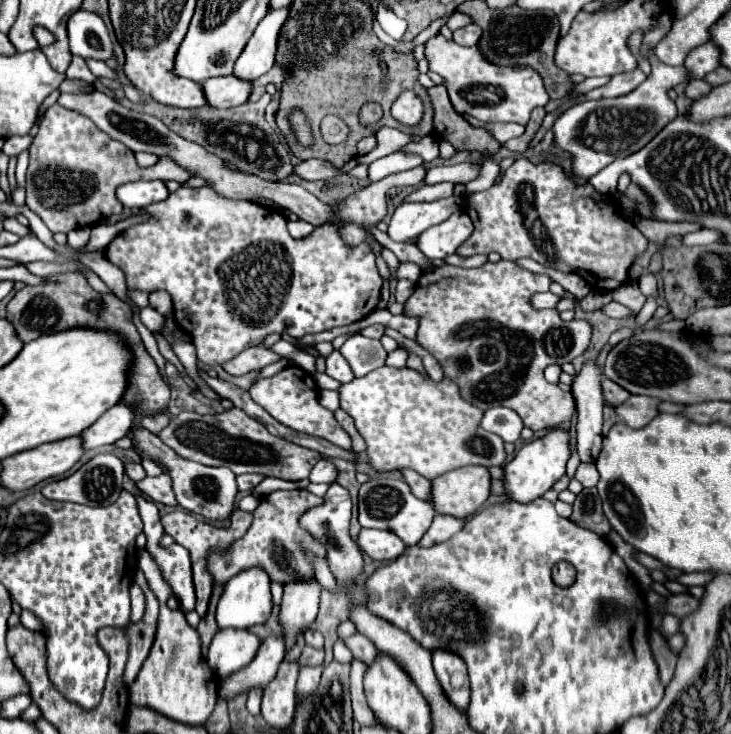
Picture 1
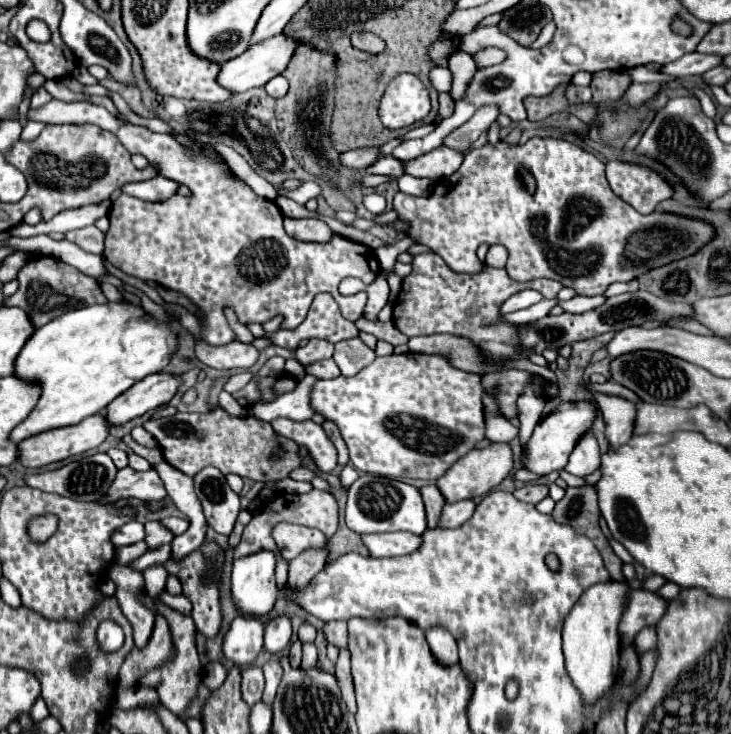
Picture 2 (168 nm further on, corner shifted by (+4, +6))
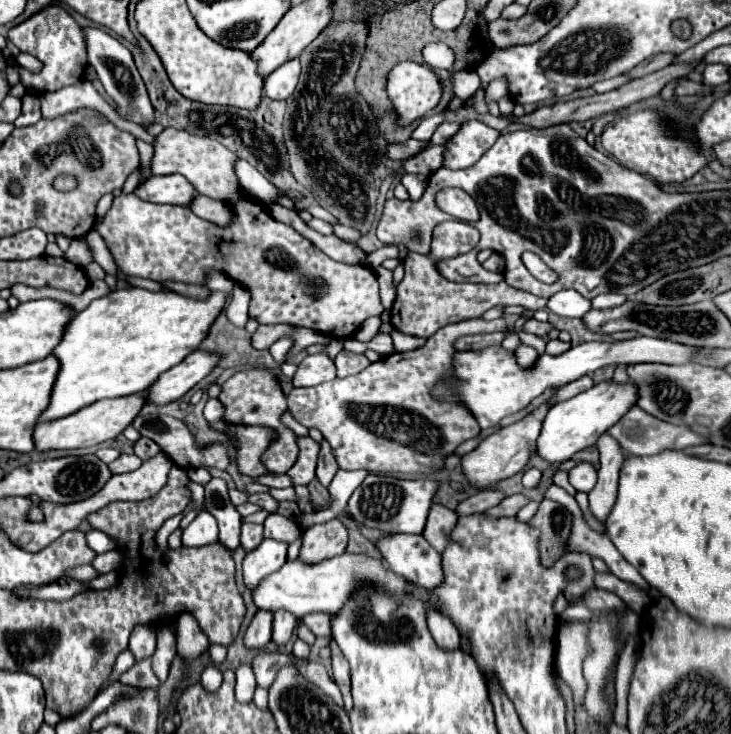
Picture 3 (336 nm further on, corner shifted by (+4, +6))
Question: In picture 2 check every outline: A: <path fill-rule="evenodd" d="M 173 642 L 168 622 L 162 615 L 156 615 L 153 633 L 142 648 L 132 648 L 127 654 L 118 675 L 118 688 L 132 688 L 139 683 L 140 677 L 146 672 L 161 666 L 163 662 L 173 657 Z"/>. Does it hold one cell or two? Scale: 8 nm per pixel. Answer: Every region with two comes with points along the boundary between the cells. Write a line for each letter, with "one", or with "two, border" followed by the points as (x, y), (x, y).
A: one

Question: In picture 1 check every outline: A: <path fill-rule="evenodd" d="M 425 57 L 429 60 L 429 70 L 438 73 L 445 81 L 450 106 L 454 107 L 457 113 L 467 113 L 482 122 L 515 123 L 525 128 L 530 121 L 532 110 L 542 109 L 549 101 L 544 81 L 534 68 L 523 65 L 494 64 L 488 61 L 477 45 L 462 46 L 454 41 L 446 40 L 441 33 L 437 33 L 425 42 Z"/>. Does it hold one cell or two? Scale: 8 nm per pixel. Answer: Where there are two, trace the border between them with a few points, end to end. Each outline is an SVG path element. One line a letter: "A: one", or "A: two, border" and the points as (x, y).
A: one

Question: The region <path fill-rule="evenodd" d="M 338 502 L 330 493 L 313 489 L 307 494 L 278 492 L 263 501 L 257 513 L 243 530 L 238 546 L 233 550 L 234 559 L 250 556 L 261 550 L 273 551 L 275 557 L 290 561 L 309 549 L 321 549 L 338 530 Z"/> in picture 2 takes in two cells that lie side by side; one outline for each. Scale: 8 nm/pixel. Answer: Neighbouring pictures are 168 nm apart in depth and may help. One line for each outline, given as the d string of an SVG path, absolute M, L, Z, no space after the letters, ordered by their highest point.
M313 489L307 494L274 493L271 498L262 502L257 513L253 513L252 520L250 520L250 523L243 530L240 543L233 550L234 559L250 556L250 554L259 553L261 550L273 551L275 557L280 559L281 552L273 537L273 528L279 523L315 528L323 532L328 540L338 530L338 511L338 502L336 502L336 498L330 492Z
M279 523L273 528L273 537L281 558L290 561L309 549L321 549L328 543L323 532L304 525Z

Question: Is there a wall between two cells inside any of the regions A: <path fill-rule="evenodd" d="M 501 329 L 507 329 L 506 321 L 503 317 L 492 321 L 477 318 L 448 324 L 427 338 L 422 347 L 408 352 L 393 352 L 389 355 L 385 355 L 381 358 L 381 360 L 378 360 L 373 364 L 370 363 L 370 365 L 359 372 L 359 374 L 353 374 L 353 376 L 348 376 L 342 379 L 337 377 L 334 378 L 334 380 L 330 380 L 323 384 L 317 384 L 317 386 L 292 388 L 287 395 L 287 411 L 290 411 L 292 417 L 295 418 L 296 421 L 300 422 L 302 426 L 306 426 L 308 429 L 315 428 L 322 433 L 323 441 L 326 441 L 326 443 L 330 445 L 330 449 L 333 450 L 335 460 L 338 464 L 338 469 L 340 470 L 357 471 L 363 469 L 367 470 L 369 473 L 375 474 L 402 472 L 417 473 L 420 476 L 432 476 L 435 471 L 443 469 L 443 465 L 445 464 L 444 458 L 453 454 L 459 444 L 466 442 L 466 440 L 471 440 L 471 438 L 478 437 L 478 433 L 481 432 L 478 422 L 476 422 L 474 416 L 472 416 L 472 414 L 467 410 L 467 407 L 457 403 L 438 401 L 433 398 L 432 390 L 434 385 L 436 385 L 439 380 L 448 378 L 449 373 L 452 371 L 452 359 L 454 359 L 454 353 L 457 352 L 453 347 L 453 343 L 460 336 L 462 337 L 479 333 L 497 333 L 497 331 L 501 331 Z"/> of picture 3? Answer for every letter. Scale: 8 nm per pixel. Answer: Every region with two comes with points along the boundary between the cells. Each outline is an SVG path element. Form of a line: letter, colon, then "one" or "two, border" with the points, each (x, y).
A: one

